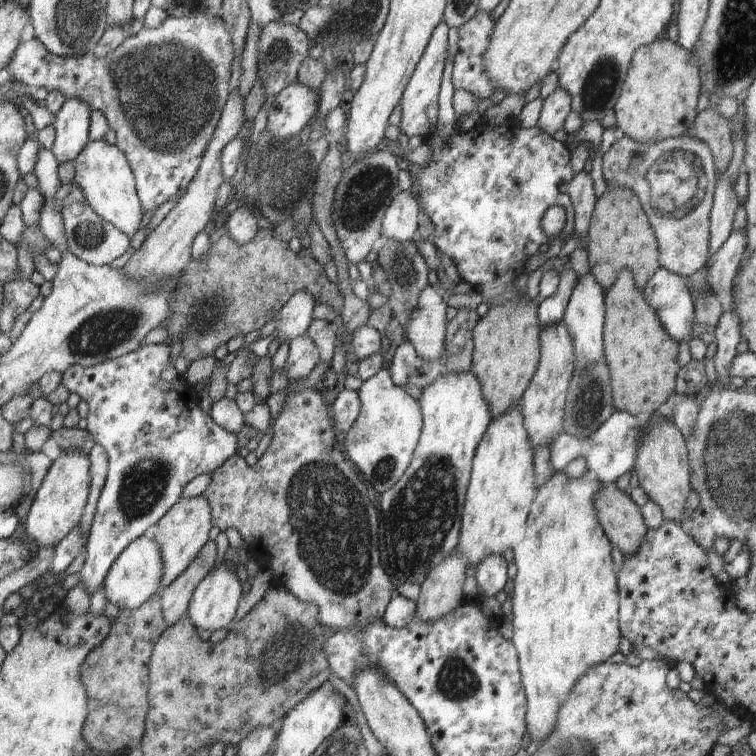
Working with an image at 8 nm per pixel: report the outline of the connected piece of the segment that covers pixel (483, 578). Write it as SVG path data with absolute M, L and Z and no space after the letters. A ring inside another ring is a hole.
M500 554L486 556L476 568L473 569L476 578L479 596L502 597L504 586L508 582L506 559Z

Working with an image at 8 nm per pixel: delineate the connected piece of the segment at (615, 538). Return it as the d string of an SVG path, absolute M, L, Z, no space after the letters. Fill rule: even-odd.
M610 484L602 485L594 496L594 508L611 546L618 547L624 558L636 554L648 529L641 508L632 501L629 493Z

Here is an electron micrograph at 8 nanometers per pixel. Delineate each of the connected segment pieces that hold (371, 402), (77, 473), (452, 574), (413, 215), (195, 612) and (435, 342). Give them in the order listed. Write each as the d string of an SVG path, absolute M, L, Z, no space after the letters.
M380 369L364 381L357 392L361 402L360 414L352 428L341 436L341 441L347 458L382 494L390 490L410 466L421 435L423 416L418 401L394 384L386 369Z
M62 450L43 478L27 513L25 532L35 546L56 546L80 524L90 488L90 460L80 450Z
M458 550L432 568L426 580L420 584L419 598L415 602L415 616L418 620L436 622L460 606L465 600L462 588L468 570Z
M400 191L391 200L382 221L383 239L408 242L418 230L419 202L407 191Z
M223 563L218 568L214 568L196 586L190 599L187 611L192 626L198 631L208 630L212 633L216 630L222 630L222 628L229 628L230 622L236 616L238 602L244 596L245 591L246 587L242 586L236 572L230 566Z
M431 285L426 286L418 304L406 326L405 334L412 343L418 356L427 360L438 360L444 354L444 334L446 334L446 308L448 305L441 297L441 291Z

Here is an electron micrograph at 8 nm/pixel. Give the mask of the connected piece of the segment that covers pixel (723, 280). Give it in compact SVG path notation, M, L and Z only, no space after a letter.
M746 227L734 230L728 240L709 256L705 267L708 268L706 280L714 295L733 292L734 277L742 263L746 249Z

